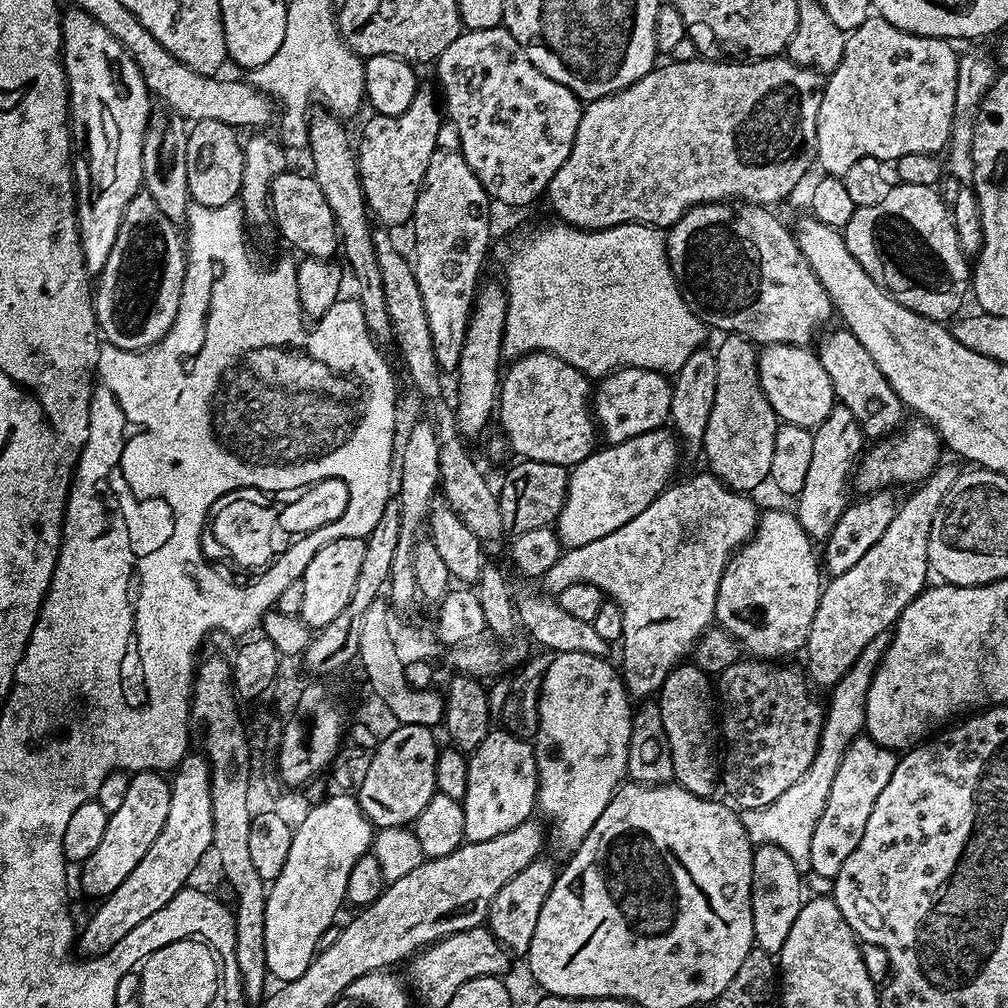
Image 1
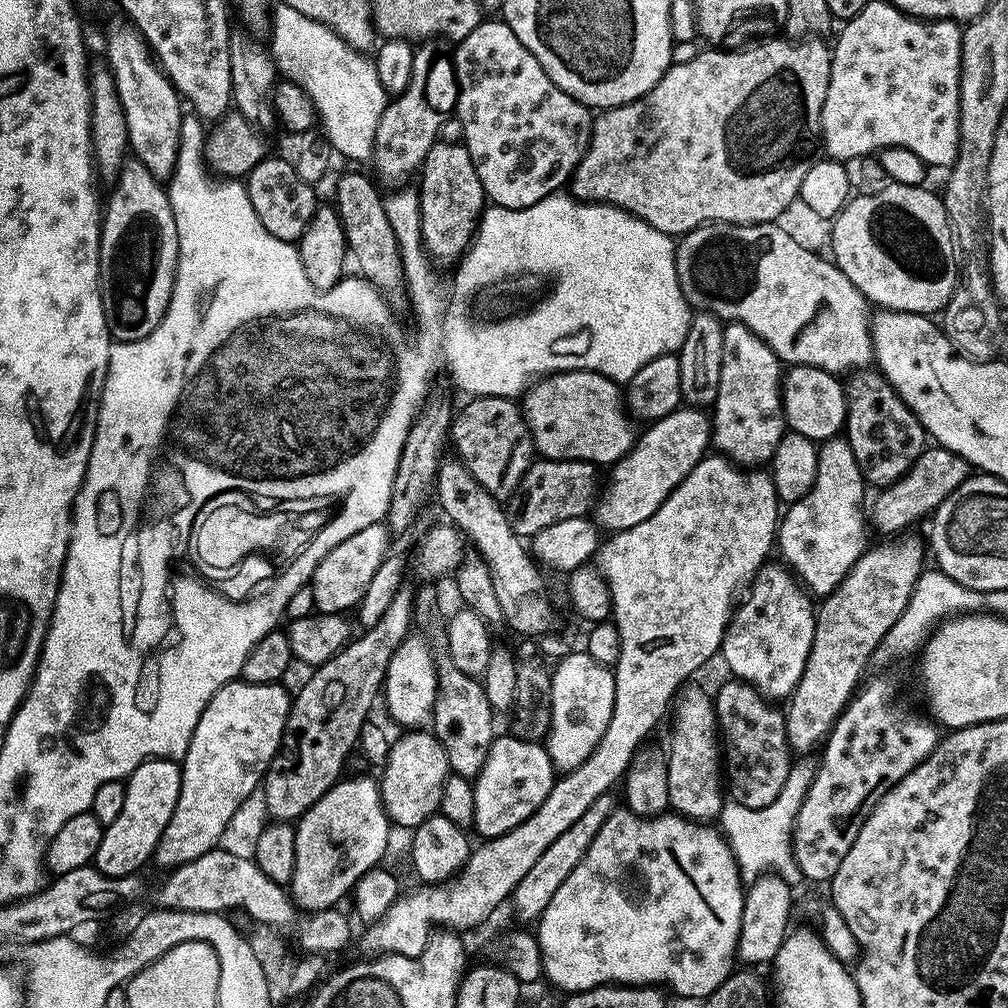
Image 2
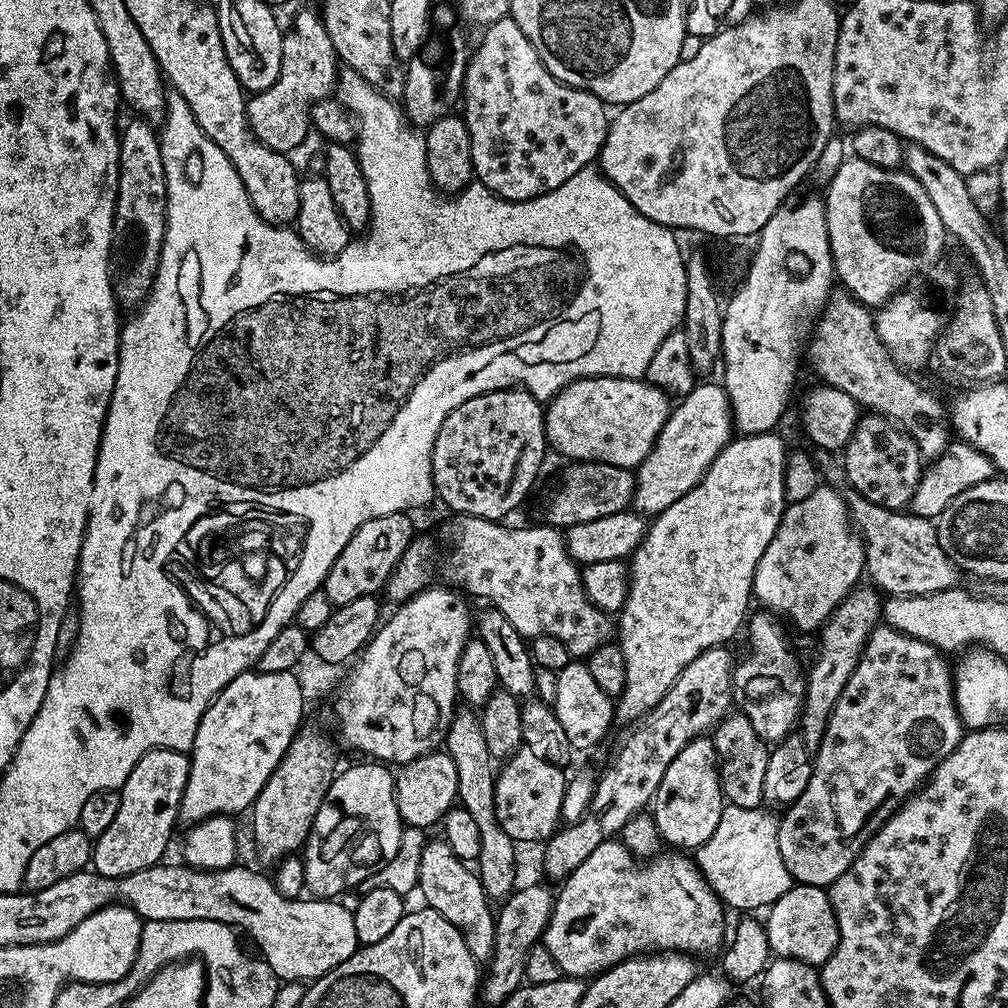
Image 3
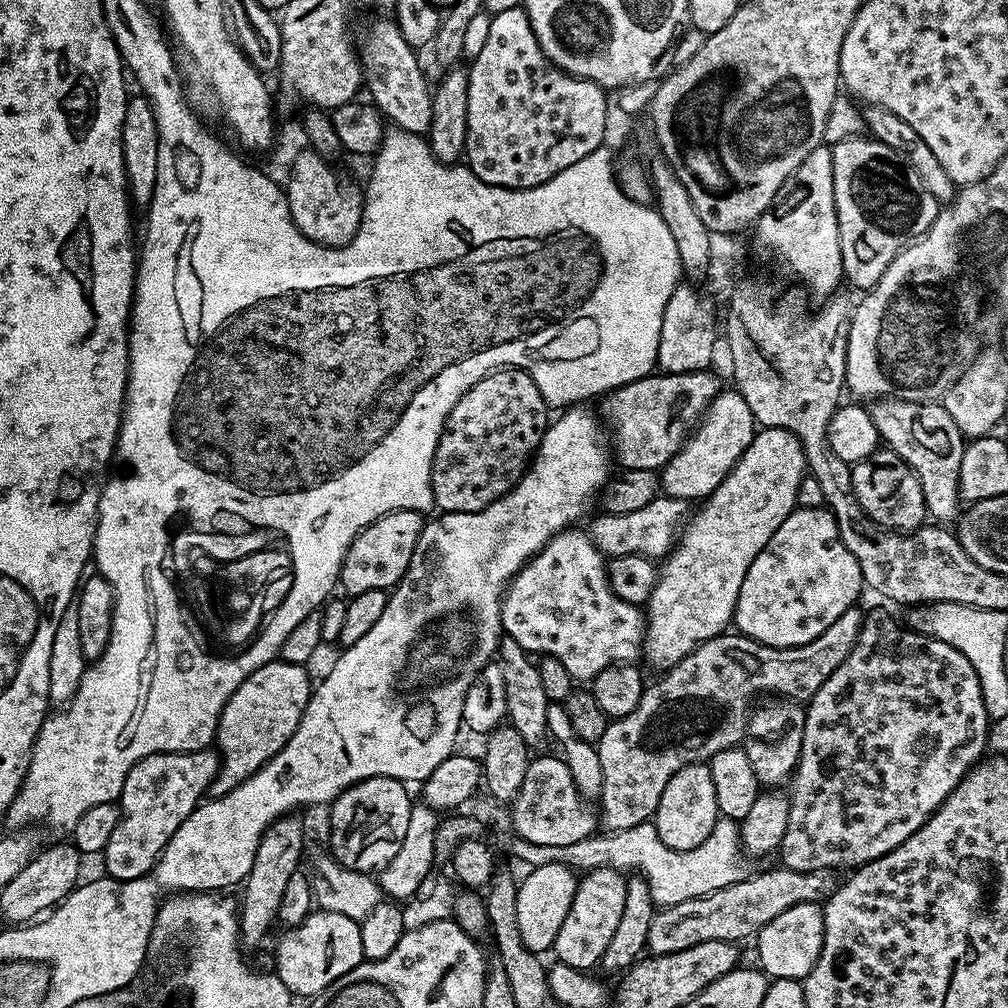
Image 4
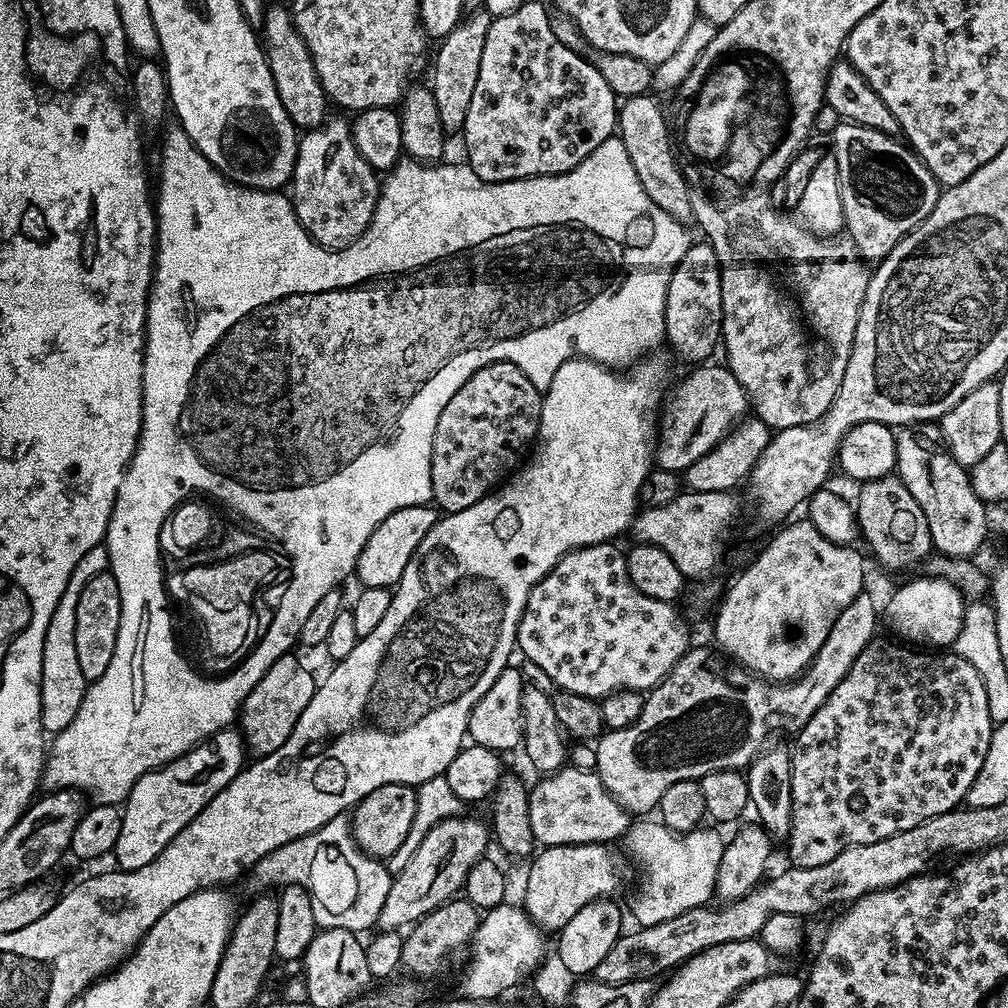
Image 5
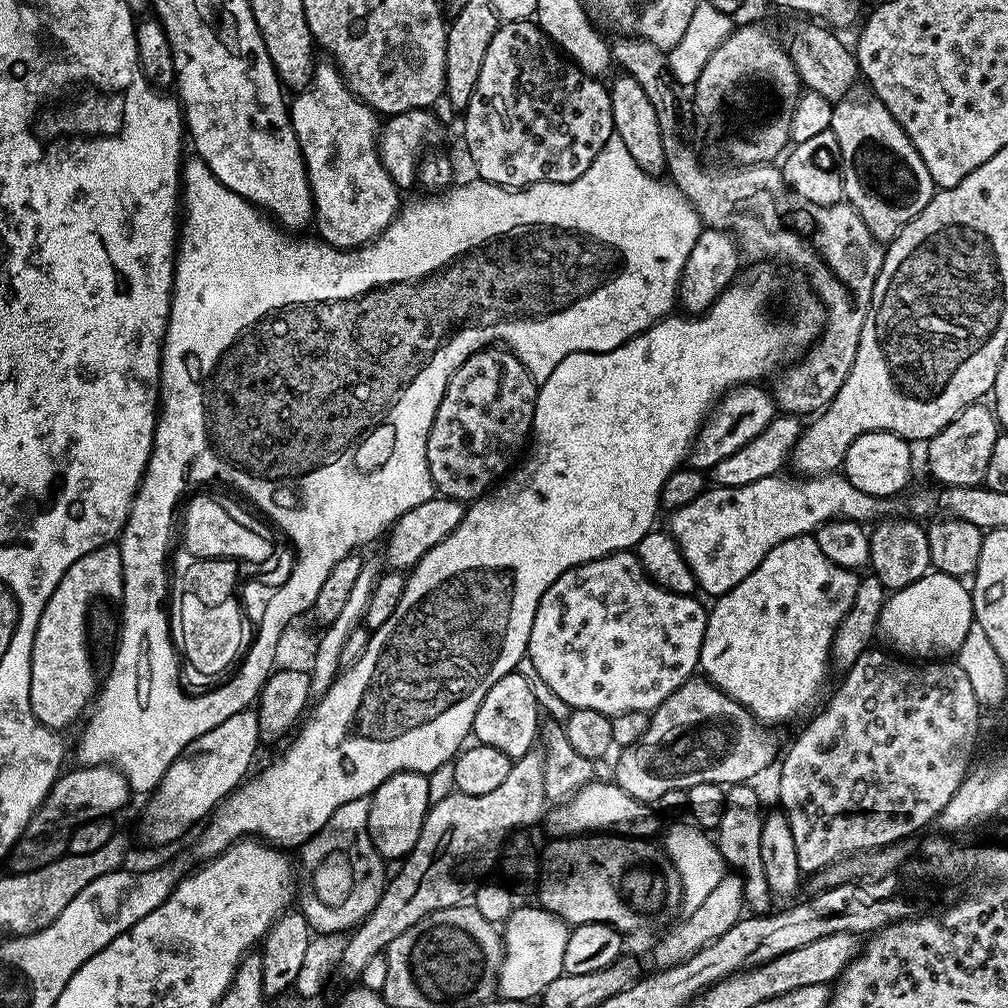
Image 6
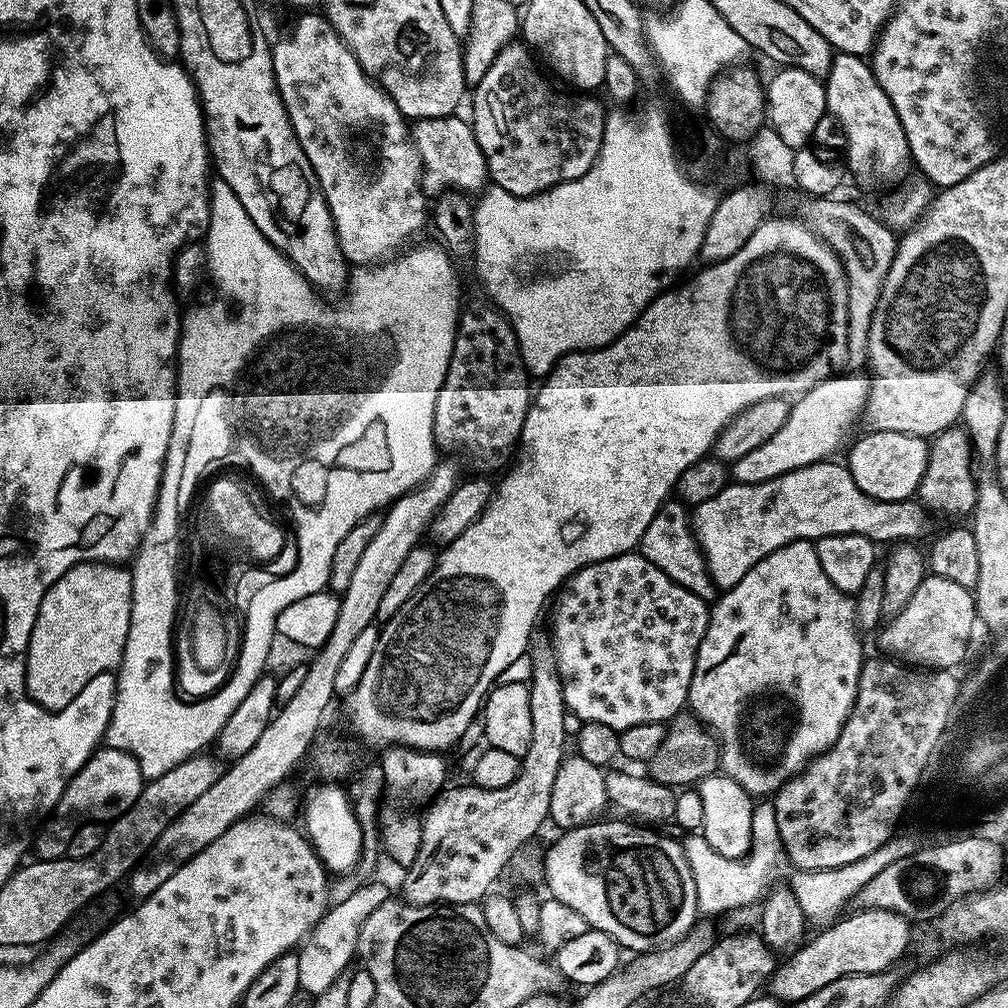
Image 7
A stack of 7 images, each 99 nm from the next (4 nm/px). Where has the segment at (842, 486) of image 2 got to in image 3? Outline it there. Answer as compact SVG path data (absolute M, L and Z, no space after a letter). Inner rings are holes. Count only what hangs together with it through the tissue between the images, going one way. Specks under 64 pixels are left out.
M821 486L814 490L812 497L785 507L778 530L774 538L770 538L770 546L766 546L766 554L762 554L758 562L758 570L754 570L752 594L761 609L785 621L792 620L793 626L804 632L815 633L824 627L833 610L861 583L860 575L862 578L865 572L864 542L854 531L843 491L836 486Z

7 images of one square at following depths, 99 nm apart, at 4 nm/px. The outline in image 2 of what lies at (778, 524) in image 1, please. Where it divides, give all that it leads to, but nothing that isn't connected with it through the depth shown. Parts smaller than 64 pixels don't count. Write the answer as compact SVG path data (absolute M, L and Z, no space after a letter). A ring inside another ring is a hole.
M765 563L757 572L747 589L748 597L746 592L733 611L719 655L724 656L725 666L732 671L729 673L750 685L756 695L769 702L784 702L798 686L802 670L806 670L814 642L817 609L813 597L787 567L772 563Z

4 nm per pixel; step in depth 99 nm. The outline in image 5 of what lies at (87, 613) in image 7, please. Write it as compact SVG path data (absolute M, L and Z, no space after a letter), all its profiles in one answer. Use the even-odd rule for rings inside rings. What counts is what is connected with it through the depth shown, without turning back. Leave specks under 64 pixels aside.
M105 545L88 550L78 562L78 566L74 568L70 582L67 583L66 590L63 591L62 598L59 599L54 614L51 615L46 638L43 639L42 678L40 679L40 721L43 723L45 733L55 734L64 730L81 708L88 683L82 676L76 657L74 643L76 606L86 582L94 575L108 569L108 550Z

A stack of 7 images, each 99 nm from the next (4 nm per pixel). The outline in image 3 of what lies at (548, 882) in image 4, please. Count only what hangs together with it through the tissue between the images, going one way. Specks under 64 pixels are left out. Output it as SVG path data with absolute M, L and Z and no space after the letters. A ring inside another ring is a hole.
M547 883L527 887L526 890L513 891L498 908L496 921L496 941L493 946L491 960L487 962L488 977L483 977L478 988L478 996L492 1006L498 1006L514 990L525 983L524 967L526 958L535 944L541 943L544 932L548 928L548 919L552 917L552 906L554 903L553 889L548 889Z

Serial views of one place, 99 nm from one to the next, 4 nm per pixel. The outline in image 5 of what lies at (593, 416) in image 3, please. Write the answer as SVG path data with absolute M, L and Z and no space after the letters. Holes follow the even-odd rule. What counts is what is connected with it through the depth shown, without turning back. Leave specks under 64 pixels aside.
M704 362L696 368L671 393L672 405L668 417L663 417L658 428L658 443L654 448L655 463L662 470L683 473L698 458L710 454L724 437L745 419L750 408L746 390L739 384L731 370L723 363Z

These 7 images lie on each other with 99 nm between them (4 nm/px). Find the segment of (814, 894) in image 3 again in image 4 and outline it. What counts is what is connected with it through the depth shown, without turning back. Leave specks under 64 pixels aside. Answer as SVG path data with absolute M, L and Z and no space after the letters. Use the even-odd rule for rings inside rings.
M816 903L790 906L757 932L754 943L758 950L759 967L771 979L803 981L821 956L823 941L823 907Z

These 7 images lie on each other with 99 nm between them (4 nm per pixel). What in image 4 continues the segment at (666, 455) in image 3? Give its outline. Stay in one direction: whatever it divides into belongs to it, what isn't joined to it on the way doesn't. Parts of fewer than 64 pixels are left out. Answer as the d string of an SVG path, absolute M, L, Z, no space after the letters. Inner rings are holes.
M735 390L720 391L708 405L707 412L700 417L699 424L692 429L684 445L659 473L663 495L689 502L703 501L704 497L720 485L722 478L730 474L757 431L758 425L742 394Z

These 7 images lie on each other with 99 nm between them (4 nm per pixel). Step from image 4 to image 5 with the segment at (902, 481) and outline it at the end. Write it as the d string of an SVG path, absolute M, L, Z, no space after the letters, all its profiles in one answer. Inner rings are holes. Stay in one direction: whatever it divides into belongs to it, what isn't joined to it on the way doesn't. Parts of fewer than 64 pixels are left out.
M893 474L865 480L859 485L859 488L860 493L854 496L858 532L862 540L868 543L869 550L876 555L877 562L892 572L900 572L903 568L912 568L916 563L917 567L921 562L927 560L933 551L930 526L926 526L926 514L922 514L922 506L918 506L918 502L914 502L914 494L910 494L910 490L906 490L899 475Z

